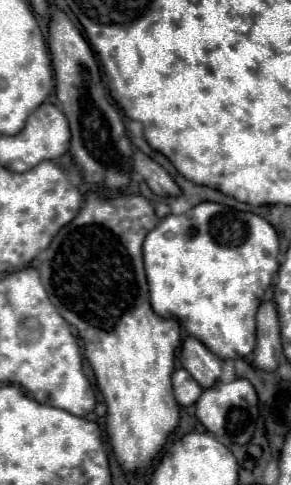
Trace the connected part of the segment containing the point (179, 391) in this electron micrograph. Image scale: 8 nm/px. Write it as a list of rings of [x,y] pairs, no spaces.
[[[177,369],[173,373],[173,393],[179,405],[193,405],[195,399],[199,399],[199,391],[201,385],[185,369]]]

